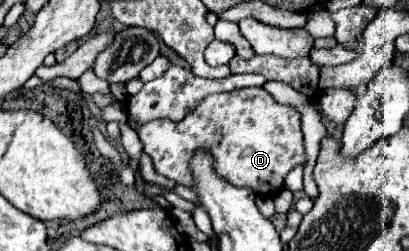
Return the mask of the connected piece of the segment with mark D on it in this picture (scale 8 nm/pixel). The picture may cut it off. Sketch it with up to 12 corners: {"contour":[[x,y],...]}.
{"contour":[[264,88],[206,96],[182,122],[130,124],[154,170],[190,160],[274,196],[306,164],[300,112]]}

